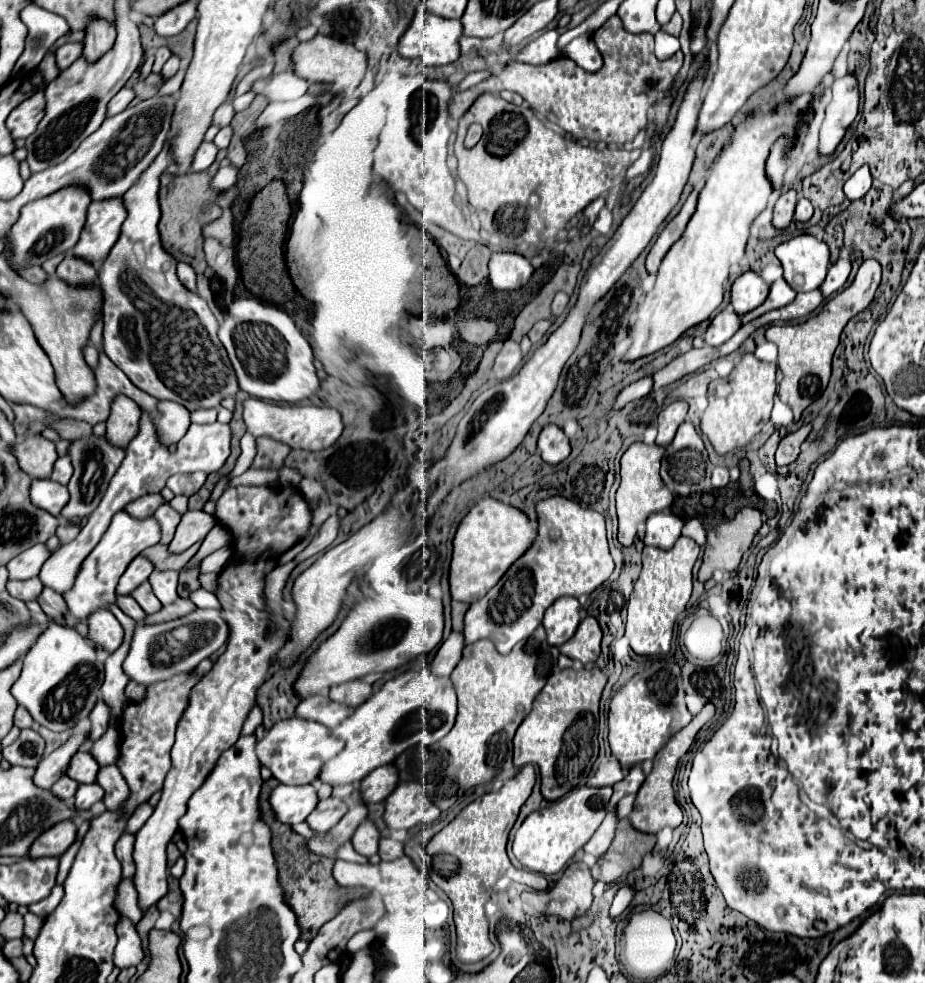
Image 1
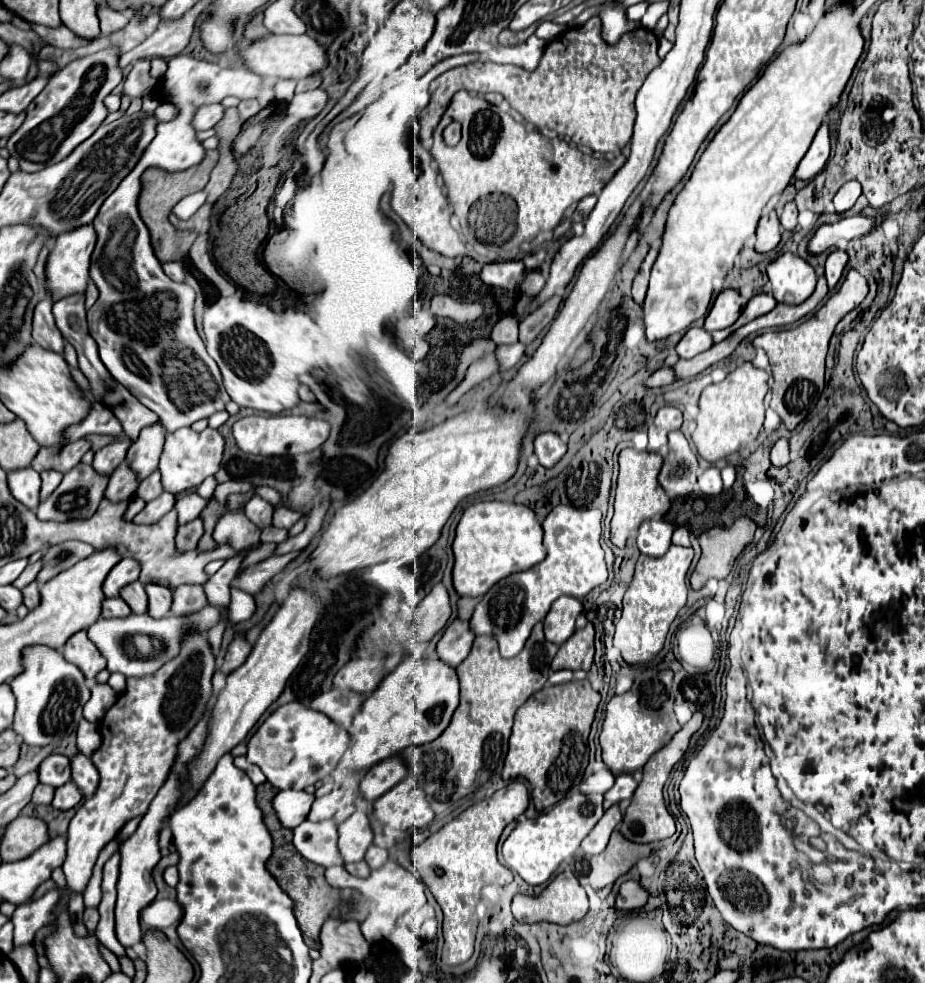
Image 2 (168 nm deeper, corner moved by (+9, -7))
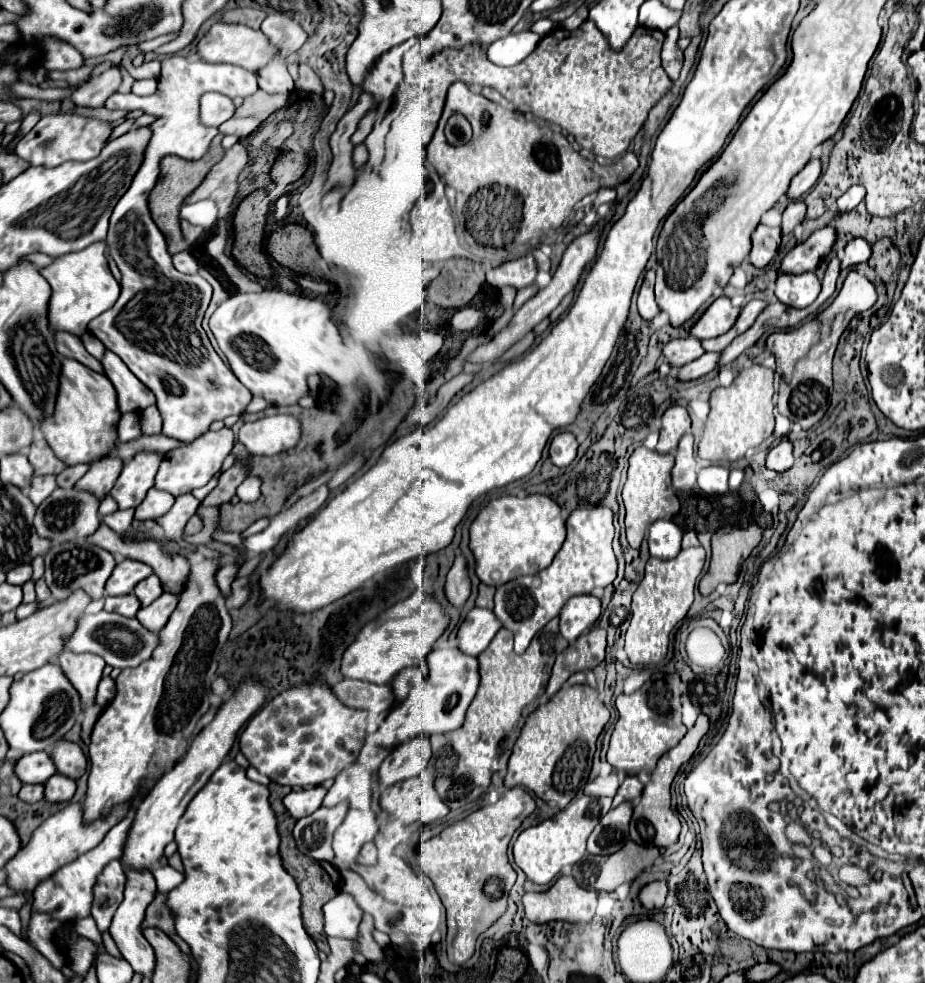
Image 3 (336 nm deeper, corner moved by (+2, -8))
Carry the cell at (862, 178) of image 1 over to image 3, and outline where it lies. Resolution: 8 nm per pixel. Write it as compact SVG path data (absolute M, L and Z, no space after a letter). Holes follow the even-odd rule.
M851 186L851 188L837 200L837 208L839 208L841 214L843 214L843 212L851 212L863 198L865 198L865 188L861 188L861 186Z

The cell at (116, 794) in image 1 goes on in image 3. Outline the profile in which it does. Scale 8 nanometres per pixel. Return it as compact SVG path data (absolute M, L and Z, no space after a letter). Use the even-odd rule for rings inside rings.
M59 740L53 746L53 750L49 752L49 756L53 756L53 764L55 764L59 774L69 776L73 780L77 780L85 774L87 760L85 760L85 754L81 752L81 748L75 742Z

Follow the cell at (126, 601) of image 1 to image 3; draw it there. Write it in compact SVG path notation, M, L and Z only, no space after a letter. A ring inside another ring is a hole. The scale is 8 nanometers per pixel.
M125 594L125 596L107 596L105 598L105 610L107 612L117 612L121 616L127 616L127 618L133 618L137 614L137 610L141 608L139 600L135 594Z

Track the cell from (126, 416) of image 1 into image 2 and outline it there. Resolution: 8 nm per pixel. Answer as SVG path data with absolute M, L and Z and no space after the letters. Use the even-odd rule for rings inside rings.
M116 437L114 443L110 443L110 445L106 445L106 447L102 447L102 449L96 451L92 467L94 467L98 473L110 475L110 473L126 459L128 447L130 447L130 439L126 439L126 437Z

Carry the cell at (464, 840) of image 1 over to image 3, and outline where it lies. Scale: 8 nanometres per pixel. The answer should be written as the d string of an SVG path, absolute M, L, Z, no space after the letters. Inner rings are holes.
M513 788L513 790L507 790L499 798L499 802L489 804L489 806L469 814L467 818L447 826L441 834L433 836L431 840L421 842L419 866L421 866L421 872L425 876L429 876L431 882L435 884L435 890L445 906L445 912L447 912L447 940L445 942L447 942L449 960L453 964L467 962L475 952L477 936L481 932L485 932L491 924L495 924L499 920L499 916L503 916L503 912L507 910L507 894L517 878L517 874L511 868L509 858L507 858L507 846L509 846L515 830L521 826L521 822L533 810L535 810L535 800L523 788Z

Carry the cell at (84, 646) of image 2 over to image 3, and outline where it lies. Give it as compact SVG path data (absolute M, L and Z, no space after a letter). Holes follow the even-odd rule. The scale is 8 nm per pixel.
M65 650L61 654L61 670L65 672L67 680L71 680L73 688L77 688L81 696L81 704L95 700L97 684L101 680L105 668L105 660L95 654L73 654Z

